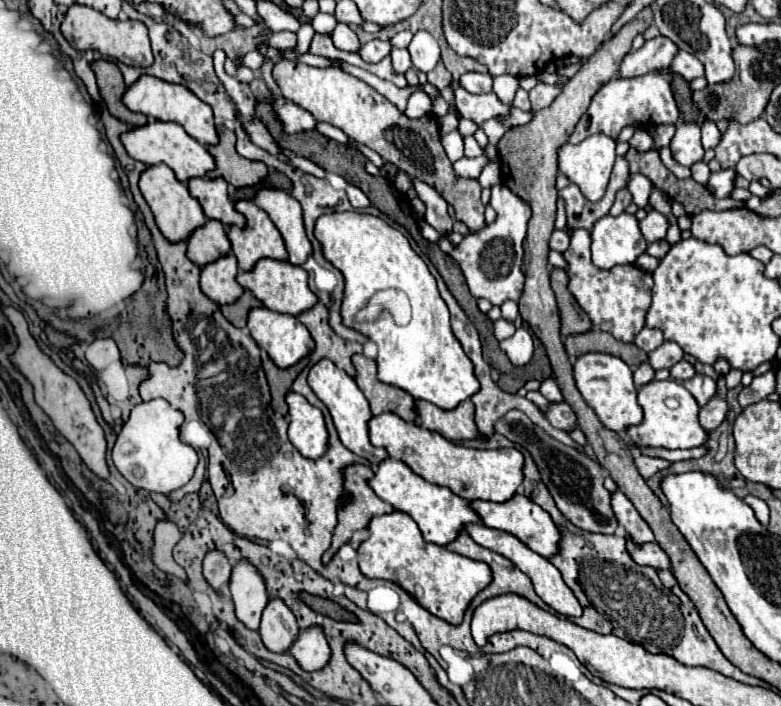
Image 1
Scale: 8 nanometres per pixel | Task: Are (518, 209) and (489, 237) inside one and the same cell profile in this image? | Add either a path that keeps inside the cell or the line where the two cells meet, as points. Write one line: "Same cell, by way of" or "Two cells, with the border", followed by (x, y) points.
Same cell, by way of (506, 220)

